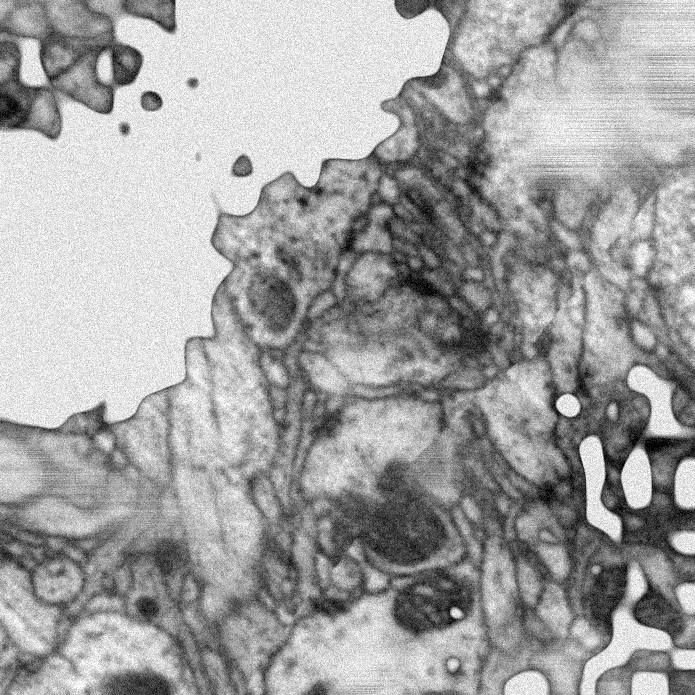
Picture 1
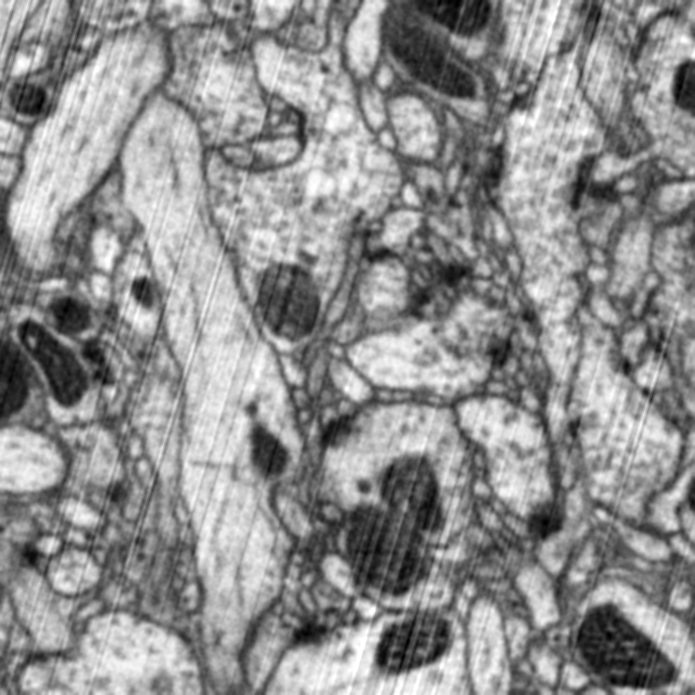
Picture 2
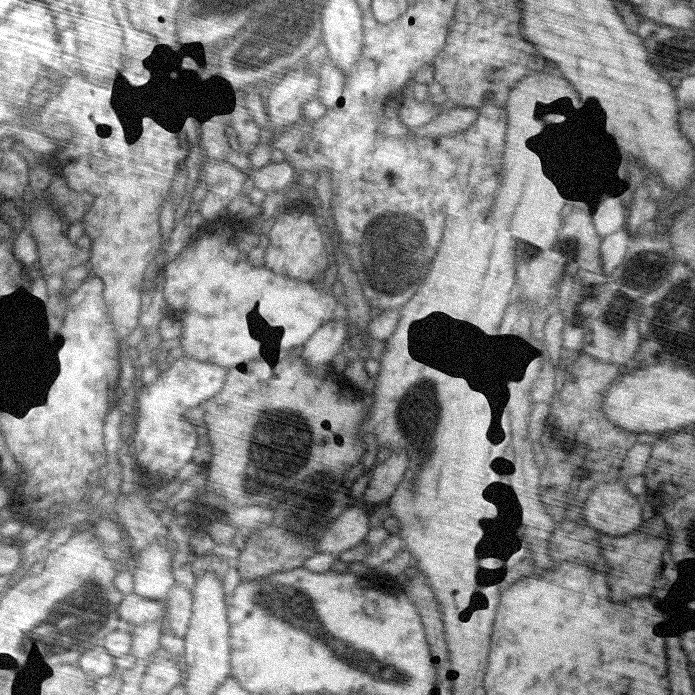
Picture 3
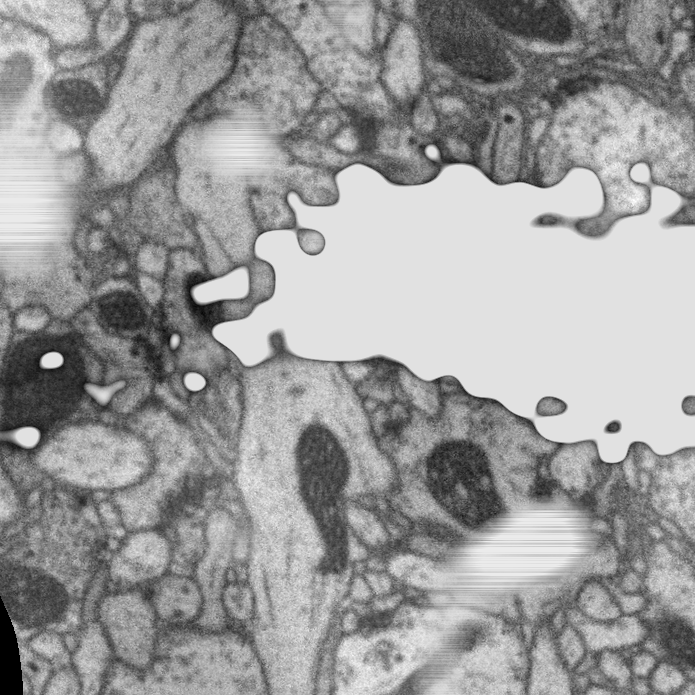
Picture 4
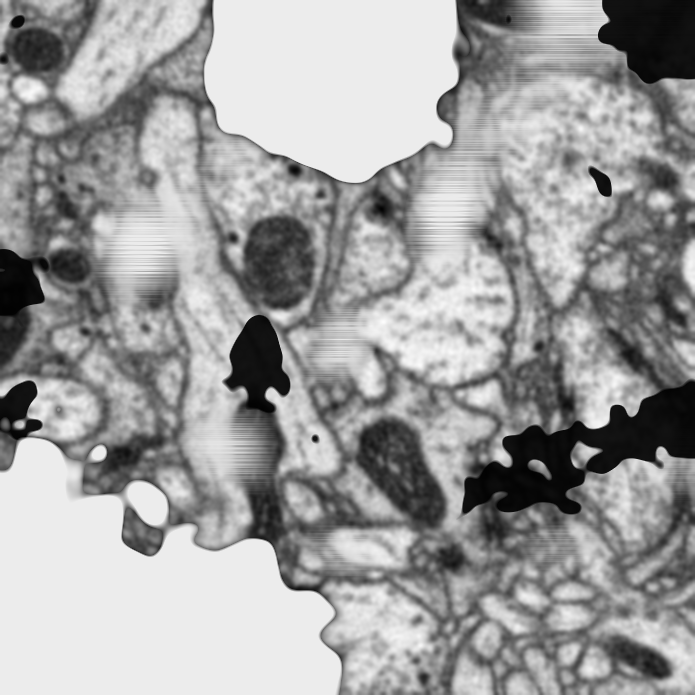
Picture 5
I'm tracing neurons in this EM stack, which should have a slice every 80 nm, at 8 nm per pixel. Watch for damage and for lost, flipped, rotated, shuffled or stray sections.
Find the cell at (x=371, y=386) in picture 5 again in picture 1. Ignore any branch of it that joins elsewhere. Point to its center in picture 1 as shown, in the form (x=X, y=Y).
(x=322, y=376)

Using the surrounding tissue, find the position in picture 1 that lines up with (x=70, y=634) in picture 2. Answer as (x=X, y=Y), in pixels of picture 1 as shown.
(x=64, y=641)

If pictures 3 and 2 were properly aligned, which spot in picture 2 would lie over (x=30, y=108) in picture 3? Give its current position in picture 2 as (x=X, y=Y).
(x=642, y=140)

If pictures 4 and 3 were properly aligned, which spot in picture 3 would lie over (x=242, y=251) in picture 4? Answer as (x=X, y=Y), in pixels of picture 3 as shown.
(x=518, y=219)

